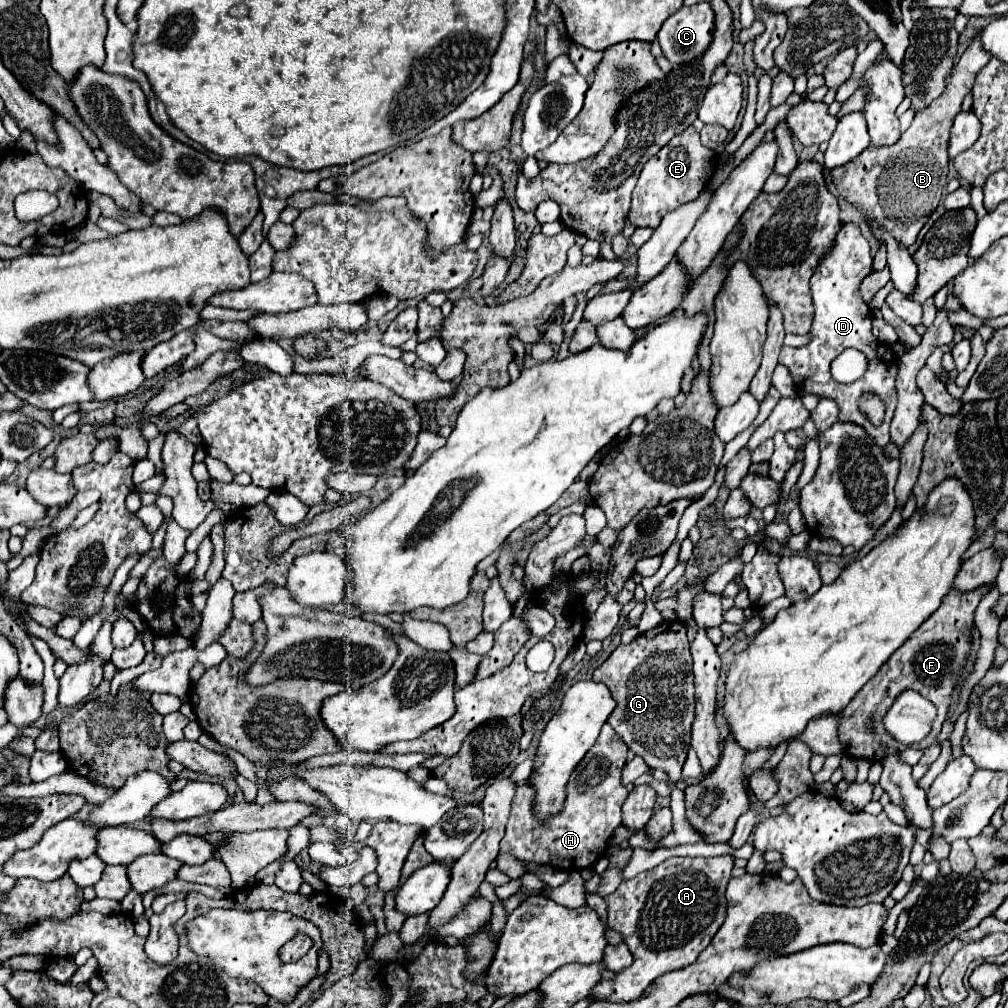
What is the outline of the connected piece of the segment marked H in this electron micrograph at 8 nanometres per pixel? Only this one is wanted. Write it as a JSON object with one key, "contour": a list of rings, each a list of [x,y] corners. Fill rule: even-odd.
{"contour":[[[604,724],[598,742],[588,750],[588,754],[572,772],[564,810],[554,818],[548,818],[544,824],[538,824],[532,812],[534,790],[526,784],[518,786],[506,824],[506,834],[500,842],[500,852],[510,852],[524,862],[536,864],[542,864],[540,860],[550,860],[548,866],[560,870],[586,868],[594,864],[606,850],[612,832],[622,824],[622,804],[628,796],[628,790],[620,784],[620,776],[626,764],[626,756],[628,746],[614,732],[614,728]]]}

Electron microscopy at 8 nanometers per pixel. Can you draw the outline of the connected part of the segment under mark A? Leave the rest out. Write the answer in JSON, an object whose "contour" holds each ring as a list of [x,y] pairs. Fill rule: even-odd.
{"contour":[[[732,856],[666,858],[656,868],[624,880],[614,894],[604,896],[608,902],[608,926],[622,936],[628,950],[632,950],[634,962],[612,980],[600,980],[590,998],[606,1002],[636,1000],[658,976],[696,962],[724,922],[724,892],[732,866]]]}

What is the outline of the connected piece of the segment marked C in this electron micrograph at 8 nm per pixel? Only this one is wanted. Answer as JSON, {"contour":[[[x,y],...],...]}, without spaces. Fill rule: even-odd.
{"contour":[[[694,4],[672,14],[658,32],[658,44],[672,64],[690,62],[706,52],[712,40],[714,12],[710,4]]]}

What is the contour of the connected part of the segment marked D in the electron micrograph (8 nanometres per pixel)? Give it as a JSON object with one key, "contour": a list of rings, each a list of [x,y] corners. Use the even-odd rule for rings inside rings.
{"contour":[[[844,224],[836,236],[834,248],[822,258],[822,262],[818,264],[818,268],[810,280],[812,300],[814,300],[814,310],[816,310],[812,330],[810,330],[812,342],[806,348],[782,348],[780,364],[784,364],[790,370],[794,384],[798,386],[798,390],[802,394],[814,394],[818,398],[834,400],[838,404],[838,410],[840,410],[838,420],[840,422],[854,422],[856,426],[862,426],[868,432],[868,436],[882,448],[882,452],[886,456],[890,456],[886,452],[886,444],[890,440],[888,428],[890,428],[890,420],[892,420],[894,410],[896,410],[896,396],[898,396],[896,394],[898,356],[890,346],[886,346],[878,338],[874,338],[870,308],[858,292],[860,282],[870,272],[872,272],[872,254],[870,254],[868,240],[862,236],[862,232],[856,224]],[[846,348],[860,350],[868,360],[866,374],[860,380],[852,382],[850,386],[836,382],[830,374],[832,360],[838,354],[842,354]],[[864,392],[880,394],[884,404],[886,404],[886,418],[884,418],[884,424],[880,428],[866,422],[866,418],[858,412],[858,400]]]}

